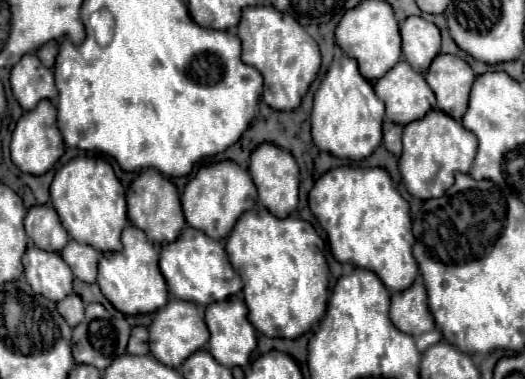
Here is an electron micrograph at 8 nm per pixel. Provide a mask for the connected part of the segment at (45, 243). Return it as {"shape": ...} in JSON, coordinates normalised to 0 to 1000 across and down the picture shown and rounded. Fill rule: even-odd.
{"shape":[[[63,541],[51,557],[48,609],[55,631],[86,662],[116,662],[131,636],[131,620],[97,541]]]}

